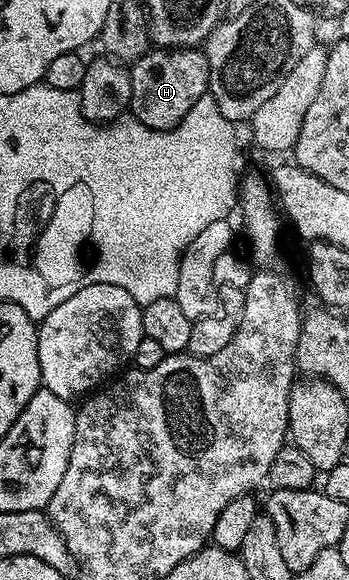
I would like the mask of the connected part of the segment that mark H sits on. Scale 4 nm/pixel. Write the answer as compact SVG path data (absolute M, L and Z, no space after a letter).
M199 47L195 48L157 48L144 53L131 65L132 97L128 103L131 115L138 122L154 130L170 130L177 126L190 114L190 106L198 102L198 98L209 95L208 91L208 59Z

